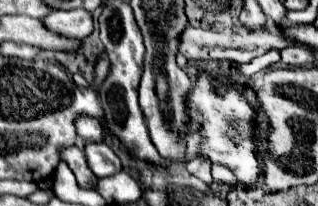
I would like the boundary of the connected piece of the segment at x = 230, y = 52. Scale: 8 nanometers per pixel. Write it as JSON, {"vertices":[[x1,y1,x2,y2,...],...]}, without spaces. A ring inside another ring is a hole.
{"vertices":[[186,28,180,40,180,54,184,54,188,60,230,60,230,62,250,62,256,56,266,54,268,50,282,50,288,46,302,46,288,36,282,36,278,30,256,30,256,32,210,32,200,28]]}

